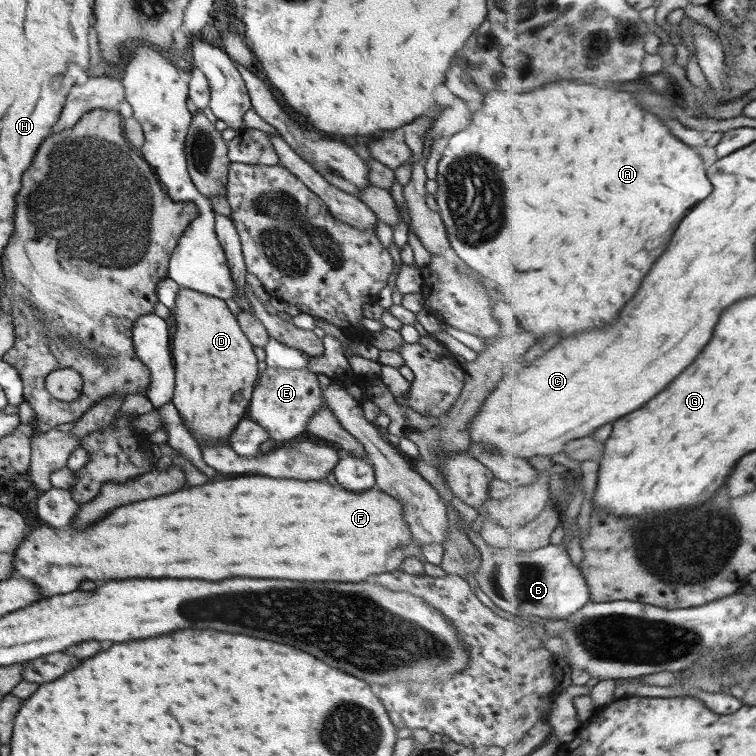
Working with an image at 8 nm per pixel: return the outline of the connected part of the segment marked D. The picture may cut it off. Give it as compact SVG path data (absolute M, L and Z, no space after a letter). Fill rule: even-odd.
M180 287L172 312L176 320L176 333L172 340L176 388L172 404L178 410L182 424L199 445L230 445L228 438L236 424L246 418L259 378L254 346L224 299Z

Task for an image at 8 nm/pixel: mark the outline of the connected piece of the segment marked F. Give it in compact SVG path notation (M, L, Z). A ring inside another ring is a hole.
M240 476L232 480L222 480L222 482L208 482L202 486L192 486L178 490L174 494L164 494L158 498L148 498L144 502L134 502L134 504L124 504L112 510L108 518L102 518L102 522L96 522L92 526L84 528L50 528L50 526L36 526L24 542L16 548L14 554L14 578L26 578L32 582L38 590L40 596L54 596L54 594L68 594L80 588L82 580L126 580L126 578L198 578L198 580L224 580L224 578L286 578L286 580L300 580L300 582L360 582L366 580L372 574L382 574L394 572L401 569L401 563L406 558L403 548L408 543L416 542L413 540L412 532L408 530L408 524L404 520L404 510L400 502L378 489L376 486L372 490L360 492L360 494L350 494L342 490L340 486L330 486L328 482L316 482L316 480L282 480L282 478L268 478L268 476ZM222 522L232 522L232 528L238 532L222 532Z

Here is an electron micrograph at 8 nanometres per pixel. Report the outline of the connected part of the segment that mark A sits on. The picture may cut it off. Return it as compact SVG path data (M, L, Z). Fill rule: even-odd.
M552 82L540 90L532 90L524 94L488 91L484 96L483 104L486 106L472 113L468 128L449 137L448 145L444 148L442 158L438 162L436 178L438 192L435 199L445 224L449 244L470 270L483 276L495 288L510 318L512 334L520 340L520 343L534 341L538 334L550 334L550 332L558 332L562 336L574 336L580 330L602 328L614 322L620 316L624 304L628 304L636 296L646 274L650 274L652 266L656 264L656 258L660 258L668 250L670 246L668 242L672 242L682 220L714 192L714 184L708 178L706 160L696 148L688 146L684 140L672 134L672 130L656 114L646 112L640 100L630 92L600 88L600 86L582 84L582 82L568 82L568 84ZM506 302L520 304L522 322L518 322L520 318L514 318L514 314L510 314L512 310L506 308Z

